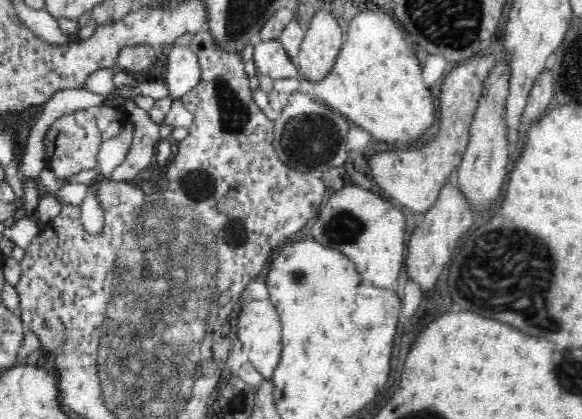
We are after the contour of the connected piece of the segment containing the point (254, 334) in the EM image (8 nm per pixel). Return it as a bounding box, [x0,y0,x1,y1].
[236,300,281,379]

